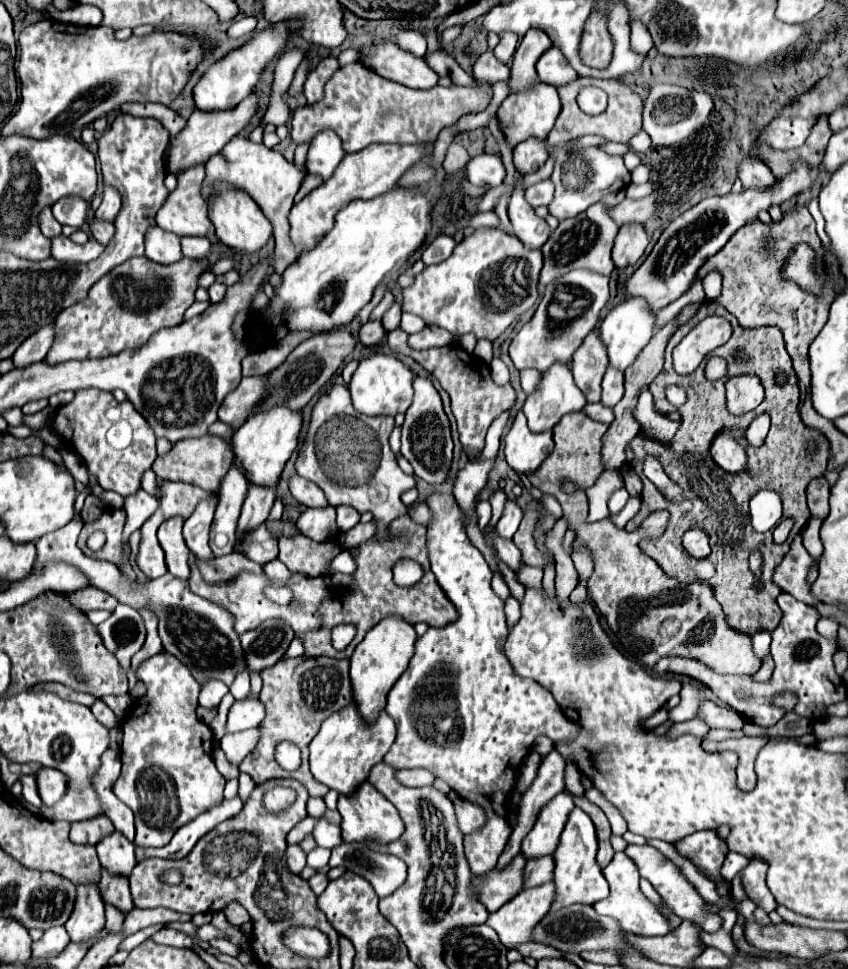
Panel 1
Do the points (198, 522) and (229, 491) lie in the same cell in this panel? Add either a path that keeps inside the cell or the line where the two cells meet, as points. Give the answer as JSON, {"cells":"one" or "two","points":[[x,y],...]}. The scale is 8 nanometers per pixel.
{"cells":"two","points":[[214,556],[212,554],[211,548],[209,547],[209,535],[210,528],[214,519],[214,514],[219,504],[218,492]]}

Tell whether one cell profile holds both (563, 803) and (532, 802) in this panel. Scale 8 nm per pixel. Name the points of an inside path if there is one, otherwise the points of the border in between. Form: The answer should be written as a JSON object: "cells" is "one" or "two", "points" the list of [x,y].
{"cells":"two","points":[[520,854],[520,844],[537,822],[543,807],[550,803],[551,799],[554,799],[559,793],[564,792]]}

